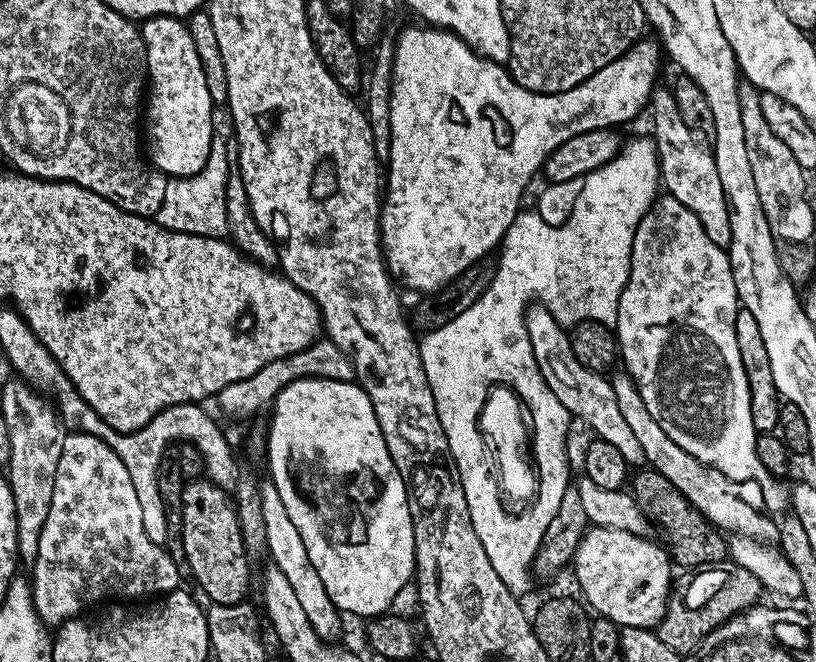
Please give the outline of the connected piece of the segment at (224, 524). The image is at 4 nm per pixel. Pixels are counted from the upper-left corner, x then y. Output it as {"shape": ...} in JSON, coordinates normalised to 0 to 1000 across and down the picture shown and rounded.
{"shape":[[[254,722],[229,727],[223,740],[223,789],[218,793],[218,804],[225,820],[230,858],[259,911],[289,912],[304,900],[311,858],[304,849],[301,825],[297,819],[286,751],[276,739]]]}

